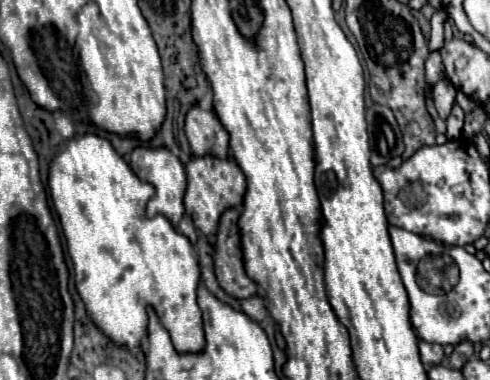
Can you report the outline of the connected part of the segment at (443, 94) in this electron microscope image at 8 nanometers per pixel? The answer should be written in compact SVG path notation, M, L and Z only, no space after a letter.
M440 79L432 87L432 97L434 97L434 105L436 105L436 111L438 111L440 119L446 119L450 115L450 109L454 105L454 99L456 99L454 85L450 85L448 79Z

